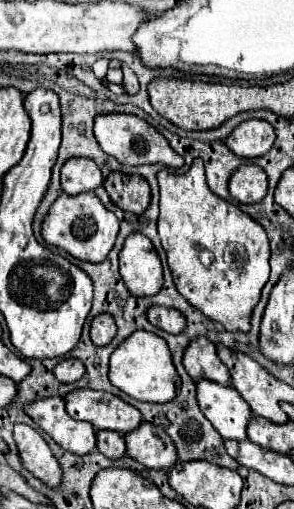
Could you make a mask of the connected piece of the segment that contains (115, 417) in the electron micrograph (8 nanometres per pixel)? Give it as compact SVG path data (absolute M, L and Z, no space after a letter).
M74 390L64 396L66 410L76 420L94 424L96 430L128 434L142 424L142 414L110 392Z

